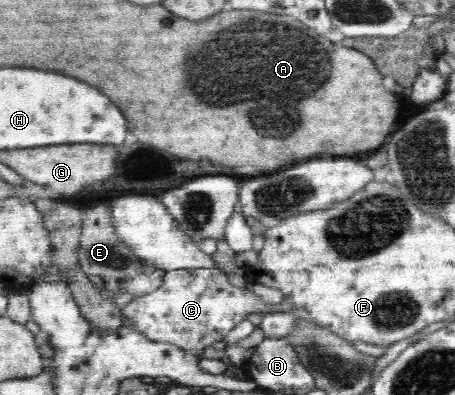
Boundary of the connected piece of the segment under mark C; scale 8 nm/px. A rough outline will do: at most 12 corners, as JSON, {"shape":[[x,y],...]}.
{"shape":[[216,269],[174,270],[123,325],[198,359],[251,313],[287,313]]}

